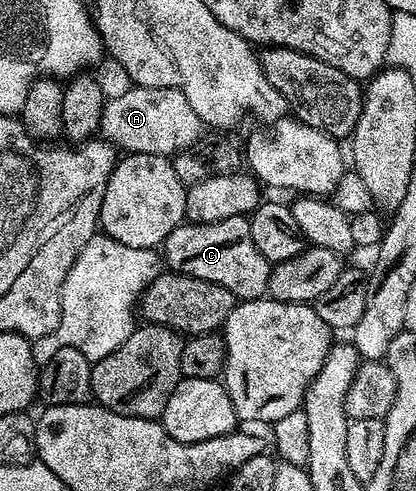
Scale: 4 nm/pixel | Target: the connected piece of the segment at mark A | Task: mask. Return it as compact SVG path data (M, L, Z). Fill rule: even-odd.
M127 86L120 96L115 96L106 101L101 114L99 132L102 139L114 144L116 149L130 154L140 152L141 154L157 154L158 156L174 157L176 152L190 150L196 142L204 135L205 125L199 115L185 102L185 94L180 88L141 88L138 86Z

